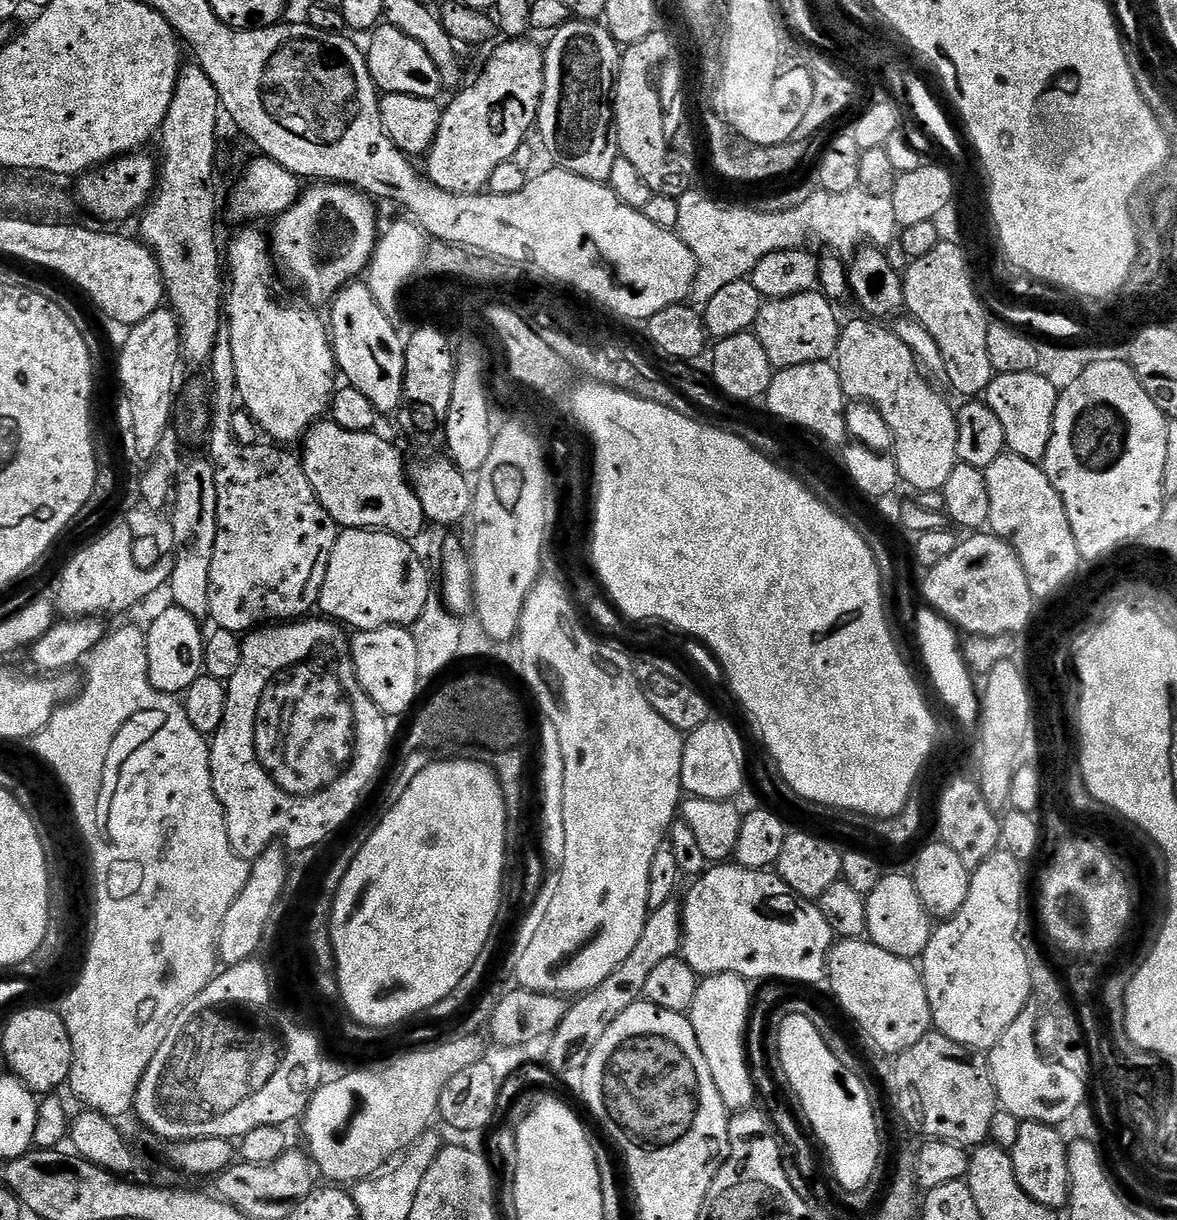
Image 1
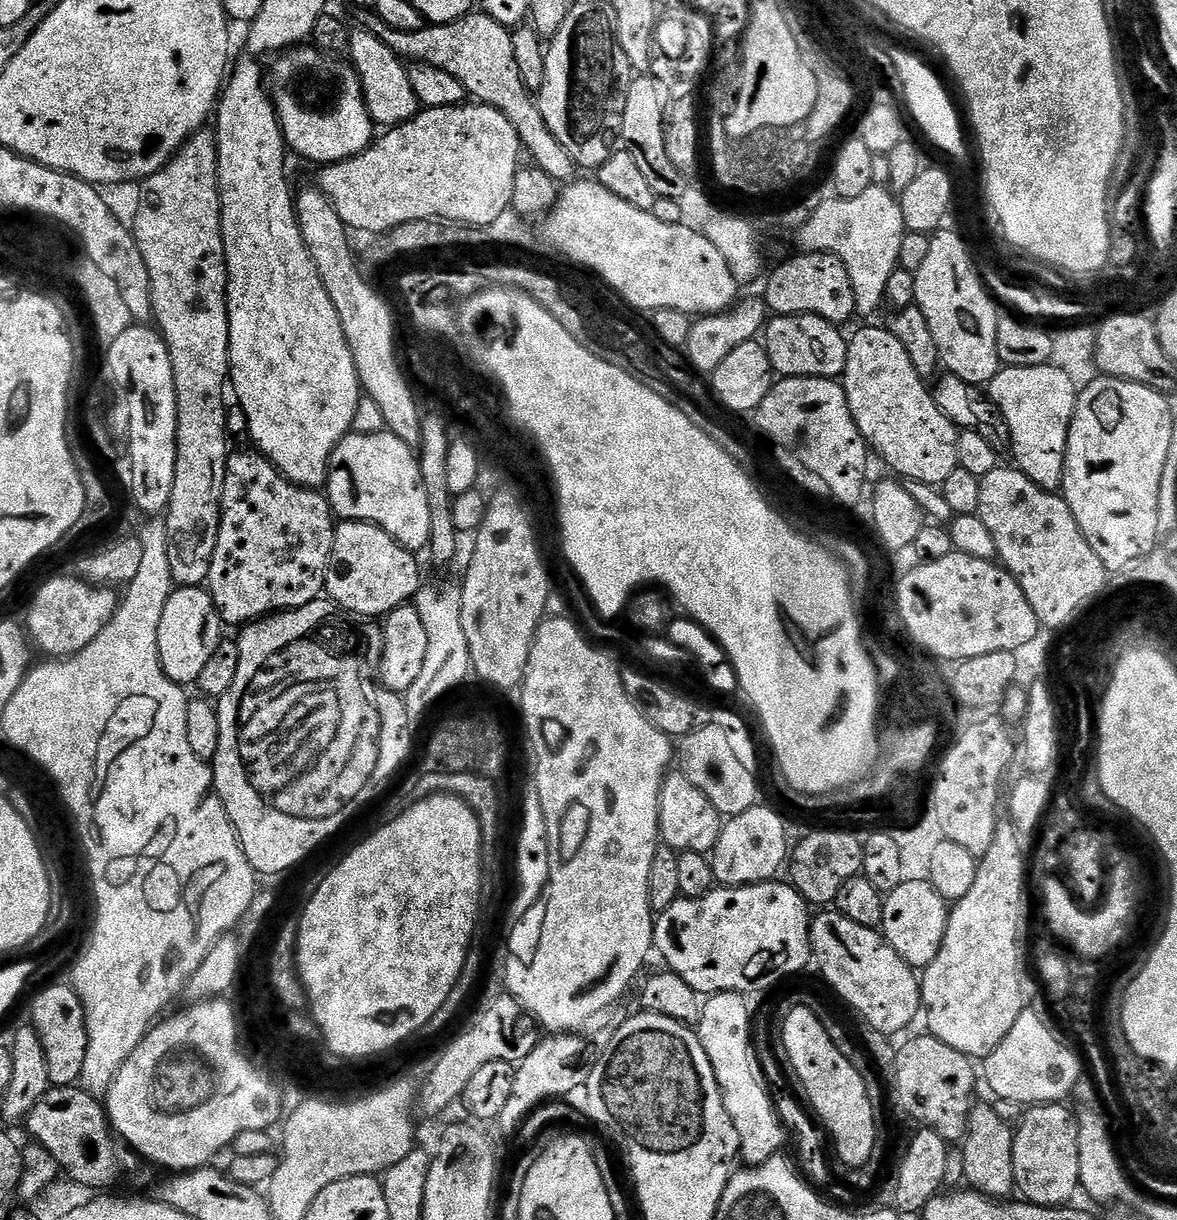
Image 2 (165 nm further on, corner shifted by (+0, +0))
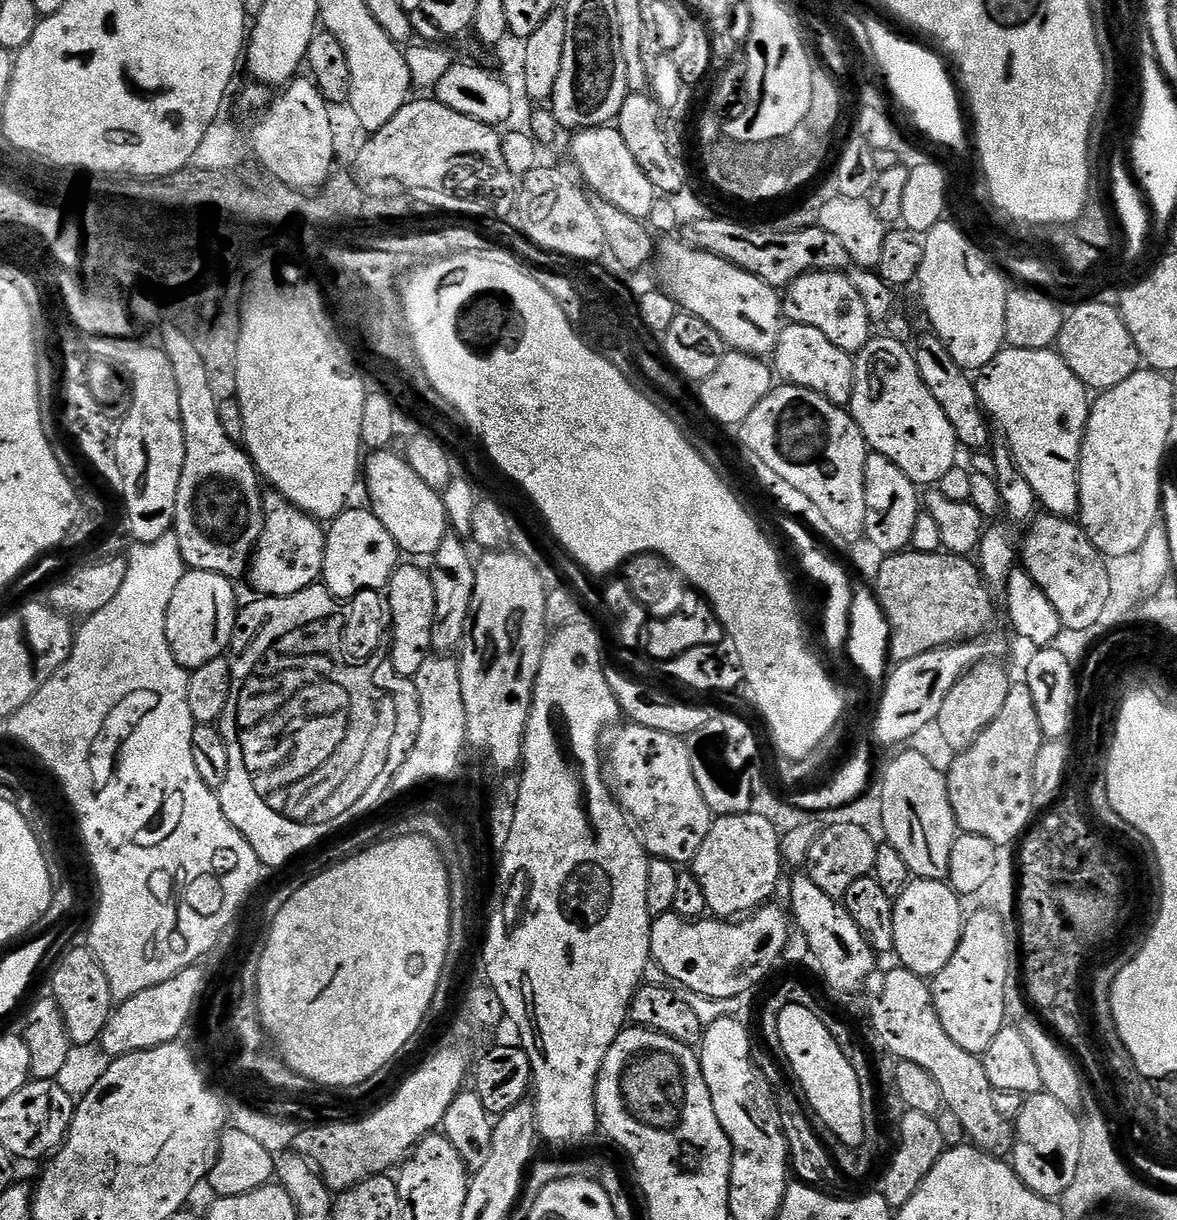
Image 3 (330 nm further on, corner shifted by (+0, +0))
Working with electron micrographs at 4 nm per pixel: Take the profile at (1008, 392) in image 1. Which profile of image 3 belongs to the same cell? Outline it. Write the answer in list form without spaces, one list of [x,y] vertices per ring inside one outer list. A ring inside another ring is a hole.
[[[1003,347],[989,364],[979,369],[975,377],[976,393],[985,413],[1001,428],[1008,441],[1016,469],[1024,475],[1034,490],[1039,507],[1053,516],[1072,518],[1080,510],[1080,451],[1084,445],[1084,431],[1088,425],[1089,389],[1066,366],[1059,351],[1052,348],[1022,350]]]

